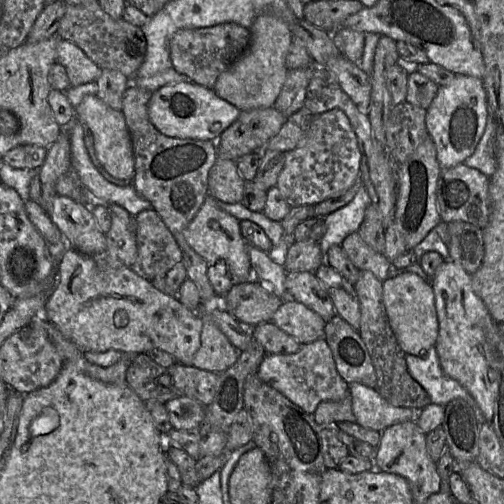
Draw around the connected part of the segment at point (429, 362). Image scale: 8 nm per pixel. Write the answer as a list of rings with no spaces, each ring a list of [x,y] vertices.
[[[434,346],[422,356],[406,354],[405,361],[409,374],[427,391],[432,403],[445,406],[451,400],[460,398],[473,409],[479,427],[486,421],[472,395],[457,380],[443,372]]]

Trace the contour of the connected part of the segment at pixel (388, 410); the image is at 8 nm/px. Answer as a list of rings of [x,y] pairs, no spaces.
[[[361,383],[348,384],[355,422],[363,427],[382,432],[393,424],[415,421],[421,410],[393,406],[375,388]]]

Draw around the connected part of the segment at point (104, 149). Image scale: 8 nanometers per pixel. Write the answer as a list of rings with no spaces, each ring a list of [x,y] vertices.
[[[86,95],[74,111],[75,120],[83,127],[84,134],[90,132],[93,136],[98,160],[111,175],[124,182],[123,185],[118,186],[132,185],[133,181],[130,178],[134,177],[134,154],[123,113],[112,109],[94,95]]]

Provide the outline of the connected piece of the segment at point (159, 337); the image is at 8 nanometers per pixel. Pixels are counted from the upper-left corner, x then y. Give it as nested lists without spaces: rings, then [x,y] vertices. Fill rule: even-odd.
[[[72,248],[65,249],[56,262],[43,315],[82,352],[117,350],[134,356],[157,348],[169,353],[176,362],[191,365],[201,345],[203,317],[186,308],[177,296],[155,287],[135,268],[112,269],[105,264],[102,256],[85,255]]]

